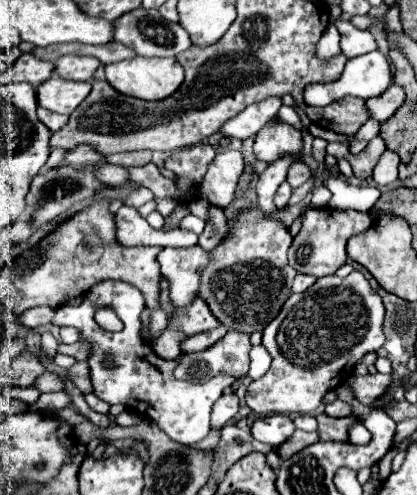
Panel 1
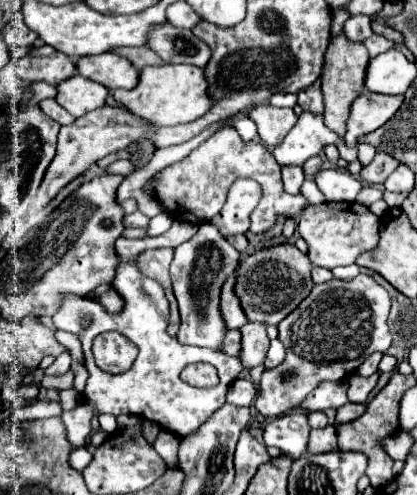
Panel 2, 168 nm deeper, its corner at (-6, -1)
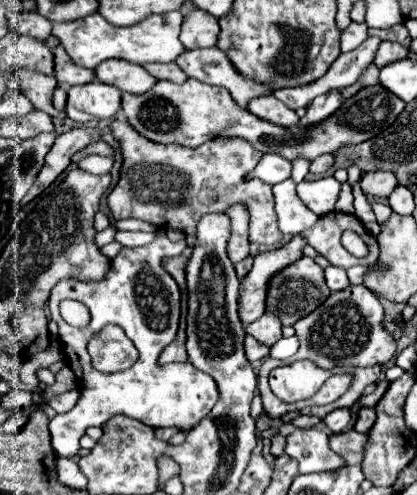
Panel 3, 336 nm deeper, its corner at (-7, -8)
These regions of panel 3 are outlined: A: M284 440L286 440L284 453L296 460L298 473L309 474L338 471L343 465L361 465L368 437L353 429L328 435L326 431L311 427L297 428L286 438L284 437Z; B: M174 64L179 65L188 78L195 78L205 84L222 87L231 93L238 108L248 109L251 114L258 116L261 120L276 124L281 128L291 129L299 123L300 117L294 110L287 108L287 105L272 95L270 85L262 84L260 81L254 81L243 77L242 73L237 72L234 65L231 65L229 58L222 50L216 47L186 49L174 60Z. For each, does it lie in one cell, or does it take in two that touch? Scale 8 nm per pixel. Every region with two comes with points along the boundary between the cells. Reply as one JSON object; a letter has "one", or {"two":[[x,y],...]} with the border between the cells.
{"A":{"two":[[328,435],[327,442],[330,449],[336,452],[345,464]]},"B":{"two":[[271,95],[261,94],[255,96],[247,104],[248,108]]}}

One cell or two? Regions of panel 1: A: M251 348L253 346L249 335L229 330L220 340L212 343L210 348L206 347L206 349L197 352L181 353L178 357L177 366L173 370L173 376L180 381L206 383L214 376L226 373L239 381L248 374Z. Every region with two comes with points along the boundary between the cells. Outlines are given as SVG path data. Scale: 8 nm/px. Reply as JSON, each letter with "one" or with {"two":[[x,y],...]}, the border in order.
{"A":"one"}

